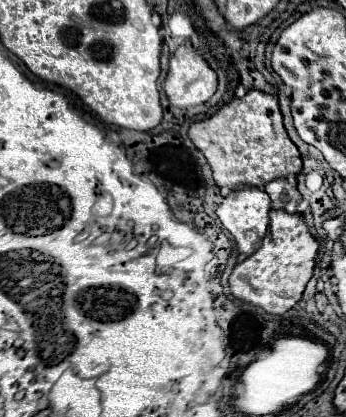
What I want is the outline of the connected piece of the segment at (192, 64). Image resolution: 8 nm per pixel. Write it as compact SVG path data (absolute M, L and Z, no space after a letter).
M179 47L171 61L163 91L171 105L187 109L207 103L217 89L217 75L193 47Z

